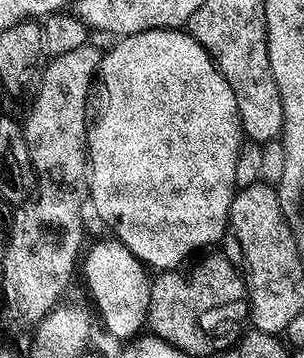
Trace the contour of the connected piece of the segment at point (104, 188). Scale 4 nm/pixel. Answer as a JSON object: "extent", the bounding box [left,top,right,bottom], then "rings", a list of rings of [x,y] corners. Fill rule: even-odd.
{"extent":[87,29,245,271],"rings":[[[154,29],[141,31],[137,35],[129,35],[116,40],[110,49],[102,54],[97,70],[98,80],[103,80],[103,93],[107,98],[103,101],[103,110],[99,118],[94,118],[93,124],[87,130],[87,159],[89,162],[89,201],[95,205],[95,213],[112,229],[114,236],[137,260],[155,271],[175,271],[179,264],[190,255],[194,249],[203,249],[206,245],[222,242],[227,224],[229,211],[237,192],[237,155],[245,143],[241,119],[237,111],[237,99],[233,99],[233,87],[221,75],[215,61],[193,39],[191,34],[183,29]]]}

